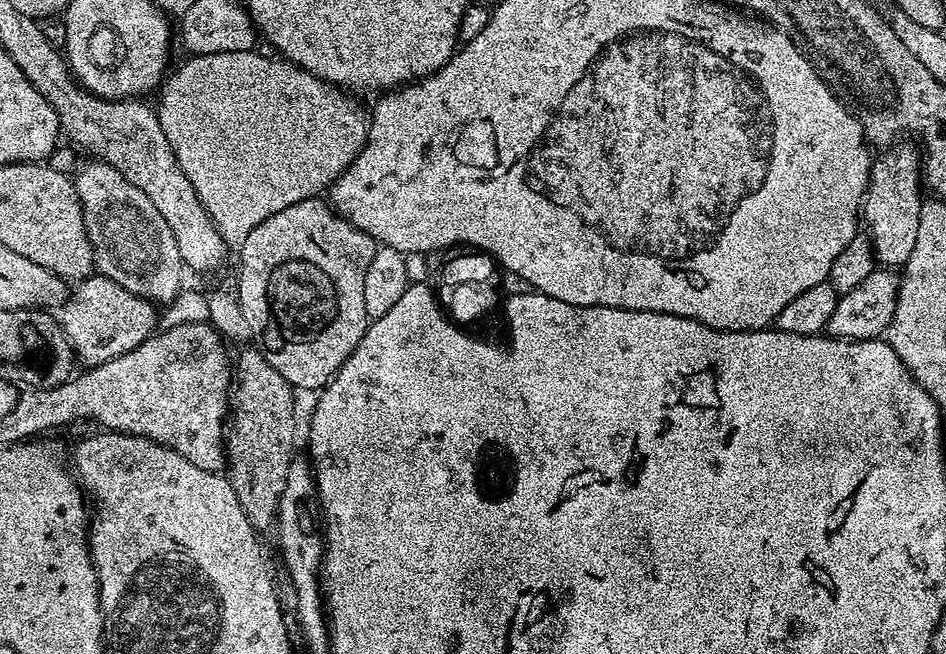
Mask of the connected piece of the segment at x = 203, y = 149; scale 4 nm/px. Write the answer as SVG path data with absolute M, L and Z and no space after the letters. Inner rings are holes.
M253 50L251 52L219 52L201 56L189 55L187 59L188 61L181 68L173 67L161 83L158 89L160 104L158 103L156 113L162 122L162 130L166 133L166 138L178 158L178 166L182 166L186 178L190 178L202 206L210 214L214 226L222 234L225 245L229 249L241 248L246 242L246 237L250 235L250 230L254 230L254 226L266 222L266 218L278 214L278 210L286 210L286 206L294 206L303 200L319 197L321 193L331 188L332 181L337 180L358 158L358 154L368 140L369 113L365 109L363 112L352 101L355 99L349 93L337 88L335 84L327 84L326 81L320 80L296 64L288 63L283 58L271 60L270 57L263 56L260 50Z

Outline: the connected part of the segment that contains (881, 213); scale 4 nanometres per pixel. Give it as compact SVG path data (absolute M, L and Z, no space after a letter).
M896 142L885 147L881 151L884 153L873 159L862 205L862 224L868 227L866 235L872 241L876 263L892 270L905 264L914 250L922 203L922 152L915 143L904 143Z

